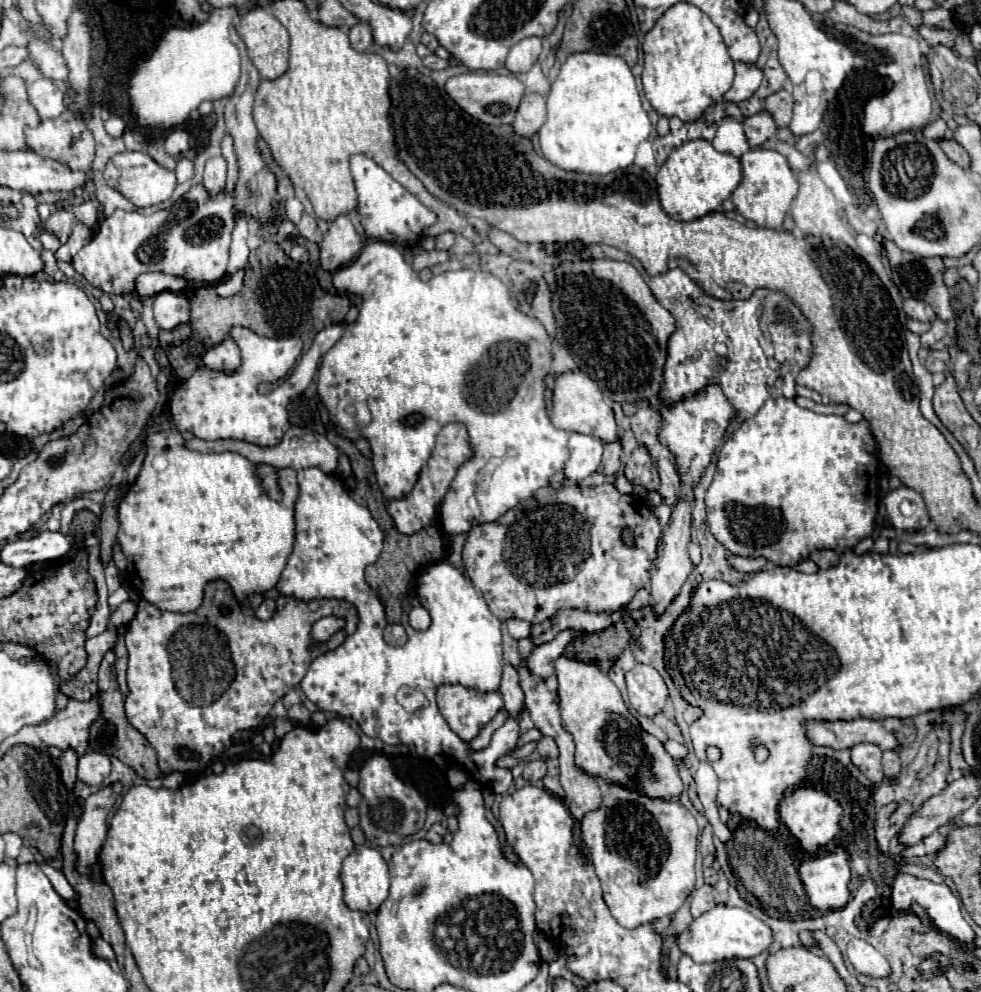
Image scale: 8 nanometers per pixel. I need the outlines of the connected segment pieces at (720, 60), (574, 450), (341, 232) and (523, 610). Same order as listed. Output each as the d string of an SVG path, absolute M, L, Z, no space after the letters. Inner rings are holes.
M690 3L672 5L646 33L644 43L644 95L658 115L676 115L682 121L696 121L706 107L722 99L734 79L734 61L722 41L718 27Z
M572 433L568 441L570 459L564 465L564 477L578 483L588 475L592 475L600 465L602 449L604 443L600 439L582 433Z
M340 215L330 223L328 233L320 243L320 265L322 269L334 273L340 267L346 267L358 257L362 249L362 239L356 233L348 215Z
M564 485L560 489L542 487L530 499L518 503L518 507L510 509L500 521L480 523L468 531L462 559L466 575L472 583L484 593L486 603L494 617L500 621L506 619L524 619L530 625L538 625L546 619L552 619L560 609L580 609L588 613L616 613L624 605L632 601L638 589L646 587L650 581L650 565L654 555L650 555L644 547L628 547L622 543L622 531L628 527L626 517L634 517L634 503L642 503L636 495L622 495L614 489L614 485L600 487L578 487ZM584 525L590 525L590 557L586 559L586 549L582 537L586 537ZM560 537L566 541L566 549L570 553L560 553Z

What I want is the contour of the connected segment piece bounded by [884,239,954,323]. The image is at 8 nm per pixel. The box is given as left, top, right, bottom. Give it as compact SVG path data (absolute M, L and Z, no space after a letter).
M890 239L884 241L884 249L888 253L888 261L890 261L890 269L892 269L892 281L896 283L896 287L900 289L900 295L904 299L910 299L910 297L918 297L920 301L926 301L938 319L942 319L944 323L948 323L952 319L952 307L950 307L950 291L948 287L944 285L944 263L940 257L918 257L918 255L912 255L908 251L902 251L898 249Z

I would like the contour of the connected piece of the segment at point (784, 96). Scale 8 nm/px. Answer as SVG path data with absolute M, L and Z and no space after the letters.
M780 89L766 99L766 111L774 117L778 127L788 127L792 119L792 105L792 95L786 89Z

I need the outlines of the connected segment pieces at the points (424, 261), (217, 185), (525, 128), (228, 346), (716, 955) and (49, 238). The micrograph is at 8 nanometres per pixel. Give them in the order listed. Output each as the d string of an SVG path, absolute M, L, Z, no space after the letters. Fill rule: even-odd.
M432 249L432 251L426 251L426 253L416 255L414 261L412 261L412 269L414 269L414 271L420 271L420 269L424 269L424 267L434 267L434 265L438 265L438 263L448 261L448 257L450 257L450 255L448 255L446 251Z
M212 157L206 161L202 185L206 187L210 197L216 197L224 189L224 185L226 185L226 161L224 161L224 157Z
M536 93L524 95L516 111L516 119L512 123L514 133L518 133L520 137L532 137L542 127L544 121L546 121L546 99Z
M232 337L224 339L222 343L218 343L212 349L208 349L204 353L204 357L200 359L200 363L198 363L200 369L222 371L222 373L234 373L240 365L242 365L240 349L238 349L238 345L234 343Z
M716 905L714 909L696 917L686 931L678 937L678 947L682 953L690 955L696 963L712 963L724 959L752 959L760 955L772 943L772 931L758 917L740 907Z
M40 225L38 241L42 243L42 247L44 247L44 249L48 249L48 251L52 251L52 253L60 247L60 241L58 241L54 235L48 235L48 233L46 233L46 229L44 229L44 225Z

